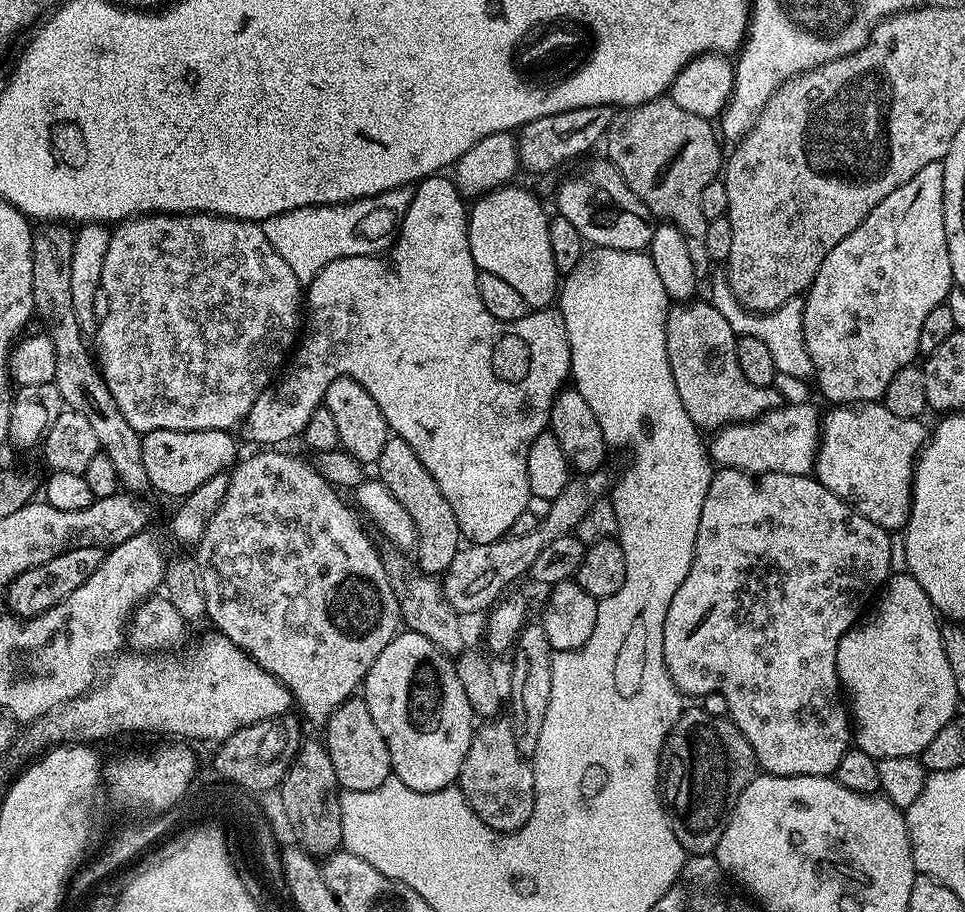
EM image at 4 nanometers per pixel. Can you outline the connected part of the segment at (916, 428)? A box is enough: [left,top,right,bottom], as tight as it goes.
[815,402,930,529]

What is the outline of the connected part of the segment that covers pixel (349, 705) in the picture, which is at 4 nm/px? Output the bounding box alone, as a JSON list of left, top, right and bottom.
[322,694,393,791]

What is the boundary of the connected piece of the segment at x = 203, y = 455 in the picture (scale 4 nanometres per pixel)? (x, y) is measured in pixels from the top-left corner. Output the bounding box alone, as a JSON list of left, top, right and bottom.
[142,430,237,498]

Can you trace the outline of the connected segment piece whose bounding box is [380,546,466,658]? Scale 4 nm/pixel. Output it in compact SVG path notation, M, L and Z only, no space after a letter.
M391 546L381 551L380 561L390 578L390 590L394 590L394 598L398 598L398 615L404 619L403 627L414 634L422 634L422 638L430 638L430 642L434 642L434 646L438 646L438 650L445 652L449 658L465 651L461 613L446 602L441 581L424 572L409 553Z

